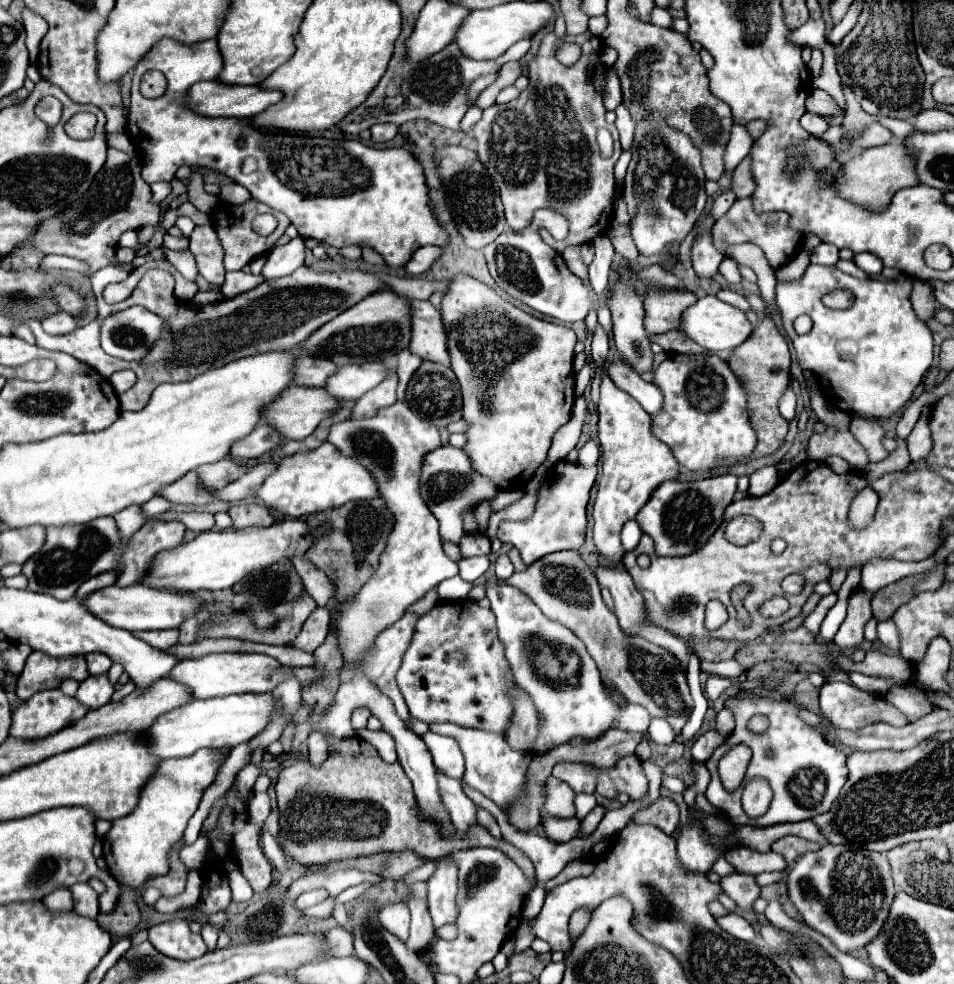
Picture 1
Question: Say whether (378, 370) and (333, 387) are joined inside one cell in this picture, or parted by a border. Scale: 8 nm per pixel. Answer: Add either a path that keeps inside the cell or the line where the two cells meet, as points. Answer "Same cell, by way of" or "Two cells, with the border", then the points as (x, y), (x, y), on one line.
Same cell, by way of (356, 376)

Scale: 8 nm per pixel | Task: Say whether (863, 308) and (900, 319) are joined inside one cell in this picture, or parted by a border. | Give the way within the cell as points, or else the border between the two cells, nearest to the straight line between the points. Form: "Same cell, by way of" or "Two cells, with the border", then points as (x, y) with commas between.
Same cell, by way of (878, 305)

